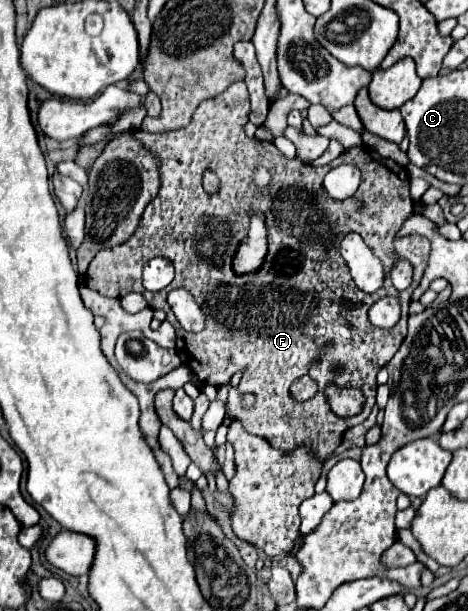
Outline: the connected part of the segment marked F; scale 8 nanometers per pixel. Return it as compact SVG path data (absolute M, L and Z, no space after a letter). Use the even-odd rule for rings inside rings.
M237 81L229 85L221 95L203 101L195 111L191 125L185 129L165 131L165 133L149 133L143 129L133 131L133 137L151 155L159 159L161 187L157 197L145 207L135 233L125 243L115 247L105 247L95 255L95 259L91 261L85 273L85 283L105 297L121 299L131 291L143 293L149 307L163 309L167 313L167 321L177 331L179 357L199 377L199 381L221 387L221 385L227 385L237 371L245 371L239 387L229 387L229 413L233 419L243 423L245 431L249 431L251 435L265 437L271 443L271 447L281 449L283 453L291 453L295 451L295 447L307 447L311 453L315 453L315 457L319 457L319 461L325 461L341 443L343 433L351 425L363 423L375 405L375 391L377 391L375 377L377 377L377 371L385 367L389 359L397 353L399 345L405 339L409 299L427 267L429 241L419 235L397 237L397 231L401 229L405 217L413 213L413 201L409 197L409 177L401 165L397 165L391 159L383 159L375 149L371 151L369 147L355 147L355 149L347 149L333 163L325 167L311 167L307 163L301 163L299 159L287 159L271 141L249 139L243 129L247 125L247 117L249 117L249 93L245 83ZM341 163L355 165L357 169L361 169L361 175L363 175L363 181L357 189L357 197L349 197L345 201L337 201L329 197L323 187L323 177L327 175L327 171ZM259 167L265 167L271 173L271 185L267 185L265 189L259 189L251 183L251 173L257 171ZM205 169L211 169L219 177L217 193L205 191L203 187ZM359 205L365 205L365 213L357 211ZM255 211L261 211L265 215L269 249L263 265L257 271L237 275L233 271L233 255L237 253L237 247L241 245L241 241L247 237L247 227L249 227L247 217ZM349 231L355 231L365 239L369 249L381 259L387 271L391 269L389 251L397 251L399 257L409 259L415 267L415 277L411 287L405 291L397 291L391 285L391 291L377 291L377 293L365 293L357 289L357 285L349 275L349 267L339 253L339 241ZM153 257L167 257L175 265L175 279L167 289L157 293L149 293L141 285L141 269ZM179 287L189 289L205 313L205 329L199 333L185 331L181 335L181 327L167 303L167 293ZM387 295L399 295L401 319L395 327L381 329L369 321L367 311L371 309L373 303L377 303L381 297L387 297ZM359 301L365 301L365 305L355 307ZM329 339L335 341L335 351L325 353L319 365L307 367L309 359L317 355L321 343ZM305 373L309 373L309 377L315 379L319 391L313 399L295 401L289 389ZM327 383L337 383L339 387L359 387L359 391L365 395L363 411L353 419L337 417L329 409L323 397L323 387ZM241 391L251 391L257 395L257 403L253 409L241 407L239 403Z

